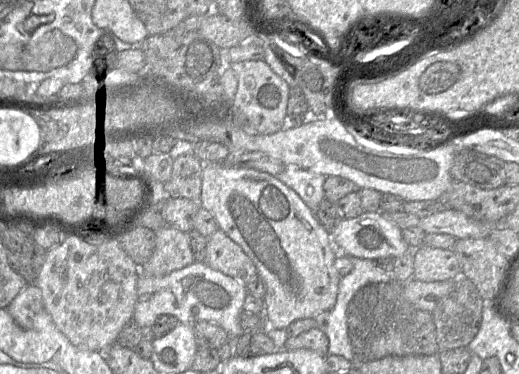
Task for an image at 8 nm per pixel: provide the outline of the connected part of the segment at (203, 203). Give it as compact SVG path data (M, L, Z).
M204 163L199 205L215 217L219 229L236 242L254 263L266 286L263 318L270 328L285 329L295 320L314 318L335 305L342 277L334 266L339 250L315 213L292 188L277 177L252 168Z

